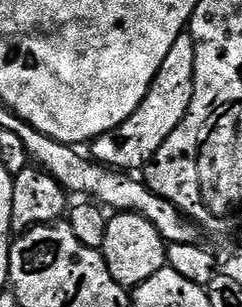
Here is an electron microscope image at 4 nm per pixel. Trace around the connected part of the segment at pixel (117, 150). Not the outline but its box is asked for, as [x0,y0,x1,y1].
[91,30,195,174]

